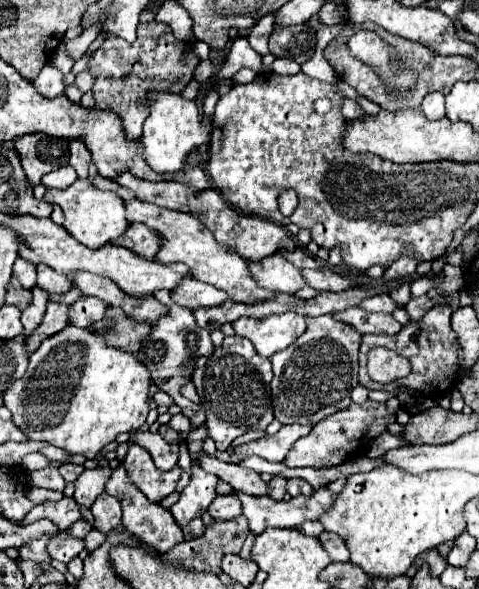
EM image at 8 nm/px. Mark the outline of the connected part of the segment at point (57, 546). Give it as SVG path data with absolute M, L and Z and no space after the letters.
M65 529L51 539L51 547L47 547L47 549L49 549L51 559L57 559L61 563L69 563L73 557L77 557L85 549L85 543L83 543L83 539L75 539L69 533L69 529Z

